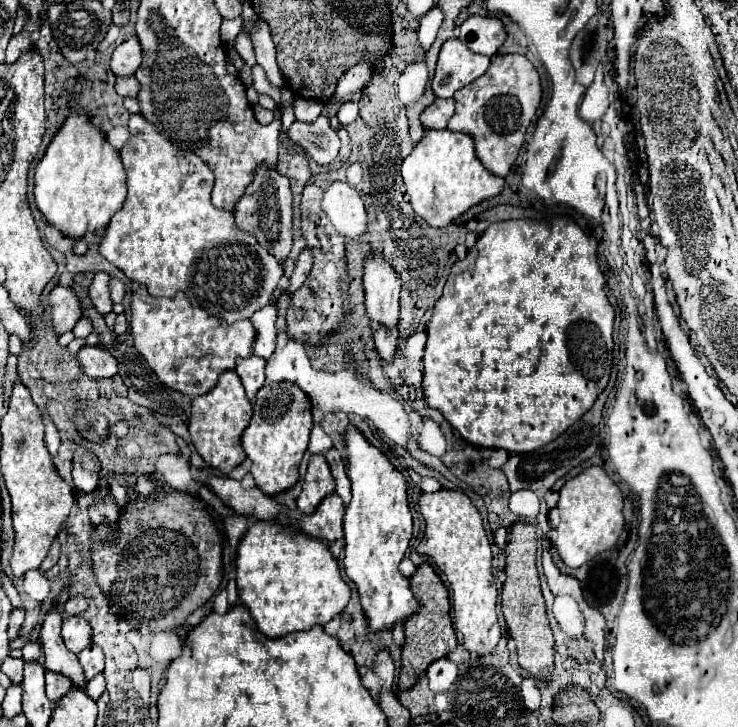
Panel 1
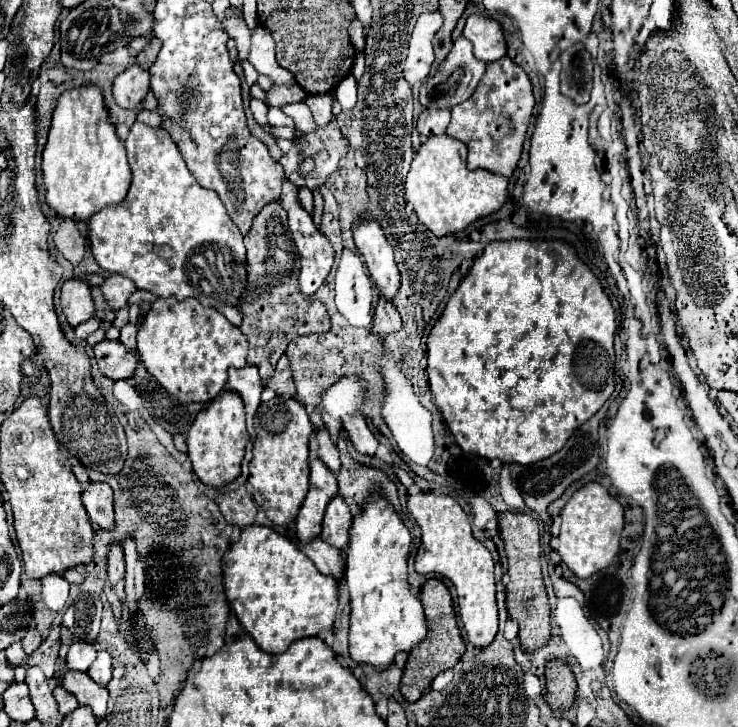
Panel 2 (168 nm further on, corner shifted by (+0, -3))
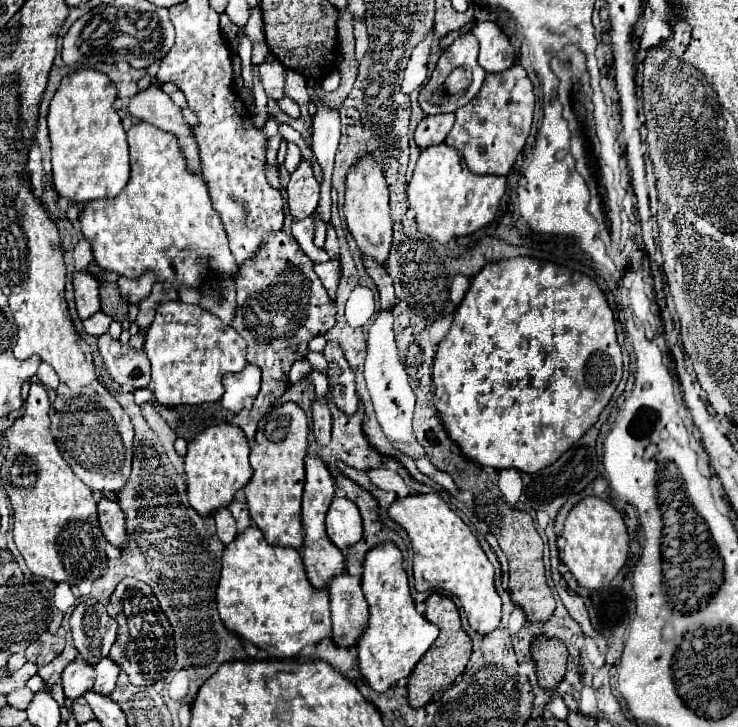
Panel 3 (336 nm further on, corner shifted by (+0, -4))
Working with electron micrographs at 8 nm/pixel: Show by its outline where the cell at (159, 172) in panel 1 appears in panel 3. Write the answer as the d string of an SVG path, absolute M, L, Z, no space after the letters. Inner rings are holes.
M136 123L128 129L130 145L130 165L132 175L128 185L114 199L88 203L80 215L80 229L90 241L96 263L128 279L138 279L144 273L154 273L156 281L178 287L198 289L204 285L204 279L210 271L220 271L224 277L236 273L236 259L228 249L228 237L224 231L218 213L212 209L206 183L198 173L188 171L186 157L178 147L178 139L172 133L166 133L150 123Z

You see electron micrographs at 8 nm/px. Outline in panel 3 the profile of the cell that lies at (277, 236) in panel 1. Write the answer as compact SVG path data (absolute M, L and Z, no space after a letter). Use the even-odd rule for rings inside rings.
M272 231L264 241L266 243L262 243L254 259L246 259L234 277L236 313L230 323L248 345L248 363L262 371L262 389L250 413L234 415L232 419L232 423L242 427L250 441L256 433L256 423L264 417L266 409L286 391L288 367L294 361L304 359L308 341L316 335L324 335L336 321L336 305L314 273L314 261L300 249L298 241L286 231Z

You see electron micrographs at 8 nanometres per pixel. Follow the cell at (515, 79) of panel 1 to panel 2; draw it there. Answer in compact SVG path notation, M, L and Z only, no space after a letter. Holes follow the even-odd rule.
M504 56L486 66L486 74L472 98L452 108L452 120L446 134L468 146L470 170L490 170L494 174L510 176L520 160L534 104L530 78L518 64Z

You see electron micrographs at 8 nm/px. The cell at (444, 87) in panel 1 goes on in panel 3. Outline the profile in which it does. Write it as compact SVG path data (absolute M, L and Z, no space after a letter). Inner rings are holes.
M462 33L448 49L444 49L430 81L422 87L418 103L426 115L436 113L454 113L458 107L470 103L484 83L486 71L478 67L478 39L472 33Z

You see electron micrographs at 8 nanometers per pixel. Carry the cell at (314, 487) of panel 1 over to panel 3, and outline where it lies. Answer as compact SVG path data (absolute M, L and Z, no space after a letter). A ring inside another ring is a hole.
M306 457L306 485L304 485L304 499L302 499L302 525L304 525L304 543L300 547L300 555L304 561L304 569L308 579L314 587L326 587L332 575L344 571L344 553L336 549L324 529L324 517L334 499L334 479L320 457Z

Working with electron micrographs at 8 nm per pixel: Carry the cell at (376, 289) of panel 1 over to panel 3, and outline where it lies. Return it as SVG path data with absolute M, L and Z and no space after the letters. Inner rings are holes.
M362 157L360 163L356 163L346 177L346 201L344 201L344 215L346 225L356 239L360 251L364 257L374 259L382 267L386 267L388 253L390 253L390 241L392 241L392 221L390 221L390 209L388 209L388 187L382 175L380 165L372 157Z

